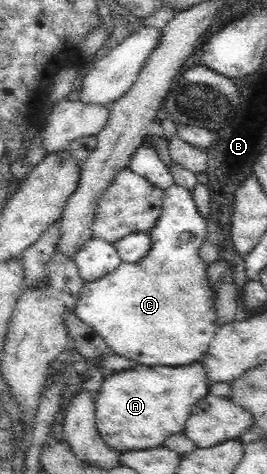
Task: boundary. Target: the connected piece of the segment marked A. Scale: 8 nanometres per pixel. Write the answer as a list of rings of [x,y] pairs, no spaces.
[[[201,361],[188,366],[153,366],[137,364],[128,370],[112,372],[104,378],[94,399],[94,419],[97,423],[97,433],[109,449],[118,453],[131,450],[148,450],[160,447],[169,436],[183,433],[191,409],[209,394],[209,384],[202,371]]]

